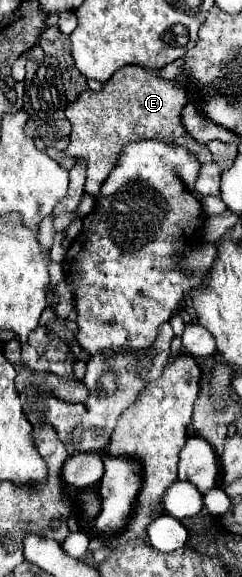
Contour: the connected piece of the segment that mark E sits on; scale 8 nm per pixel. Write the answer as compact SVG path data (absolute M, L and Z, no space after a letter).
M127 65L121 71L117 71L99 93L95 91L85 91L77 101L73 101L67 107L67 119L71 121L71 143L65 149L67 155L71 157L81 157L87 159L87 183L85 183L85 193L89 195L97 195L101 183L107 179L107 175L111 173L111 169L117 165L117 155L121 153L123 145L127 145L129 141L137 141L137 139L161 139L173 145L181 145L187 147L189 151L193 151L197 155L197 159L201 163L211 161L211 153L207 149L205 143L193 141L193 137L189 137L189 133L185 133L185 127L181 125L181 109L189 103L189 89L177 81L167 81L161 75L161 69L147 69L141 65Z

